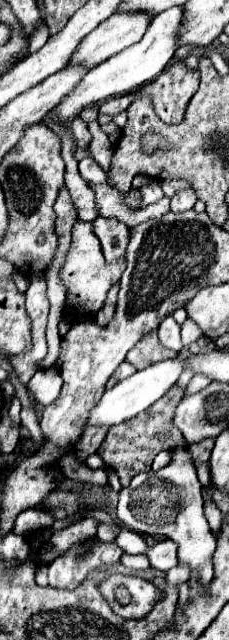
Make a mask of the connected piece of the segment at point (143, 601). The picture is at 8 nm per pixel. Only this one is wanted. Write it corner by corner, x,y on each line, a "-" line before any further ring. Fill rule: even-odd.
110,576
100,584
100,590
102,596
106,596
110,608
124,618
144,618
146,612
152,610
154,602
160,598
160,592
148,580
138,576
-
118,586
124,586
130,592
130,602
124,606
114,596
114,590

